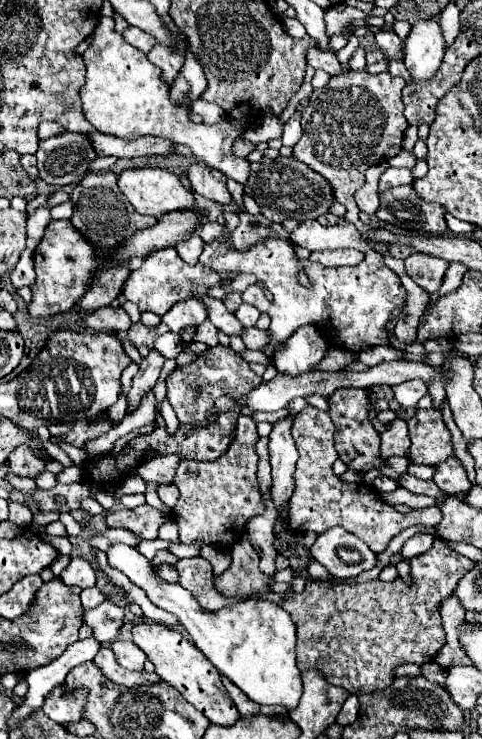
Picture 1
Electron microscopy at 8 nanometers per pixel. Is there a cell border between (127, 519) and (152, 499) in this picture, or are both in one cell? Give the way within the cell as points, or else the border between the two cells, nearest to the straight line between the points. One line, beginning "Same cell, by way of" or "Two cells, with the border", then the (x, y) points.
Two cells, with the border (146, 503), (149, 504), (149, 506), (156, 508), (157, 510), (161, 510), (167, 516), (168, 519)

